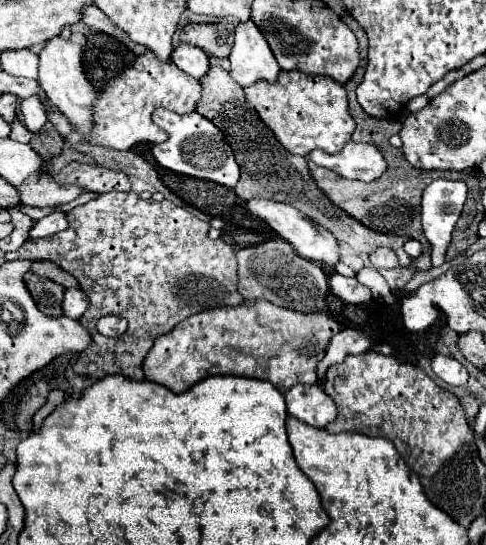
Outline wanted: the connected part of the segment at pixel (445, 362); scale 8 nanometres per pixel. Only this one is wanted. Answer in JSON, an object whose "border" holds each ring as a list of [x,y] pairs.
{"border":[[[437,354],[431,362],[431,368],[433,372],[447,384],[451,386],[463,386],[467,384],[467,370],[463,368],[463,364],[459,364],[455,358],[451,356],[443,356],[443,354]]]}

